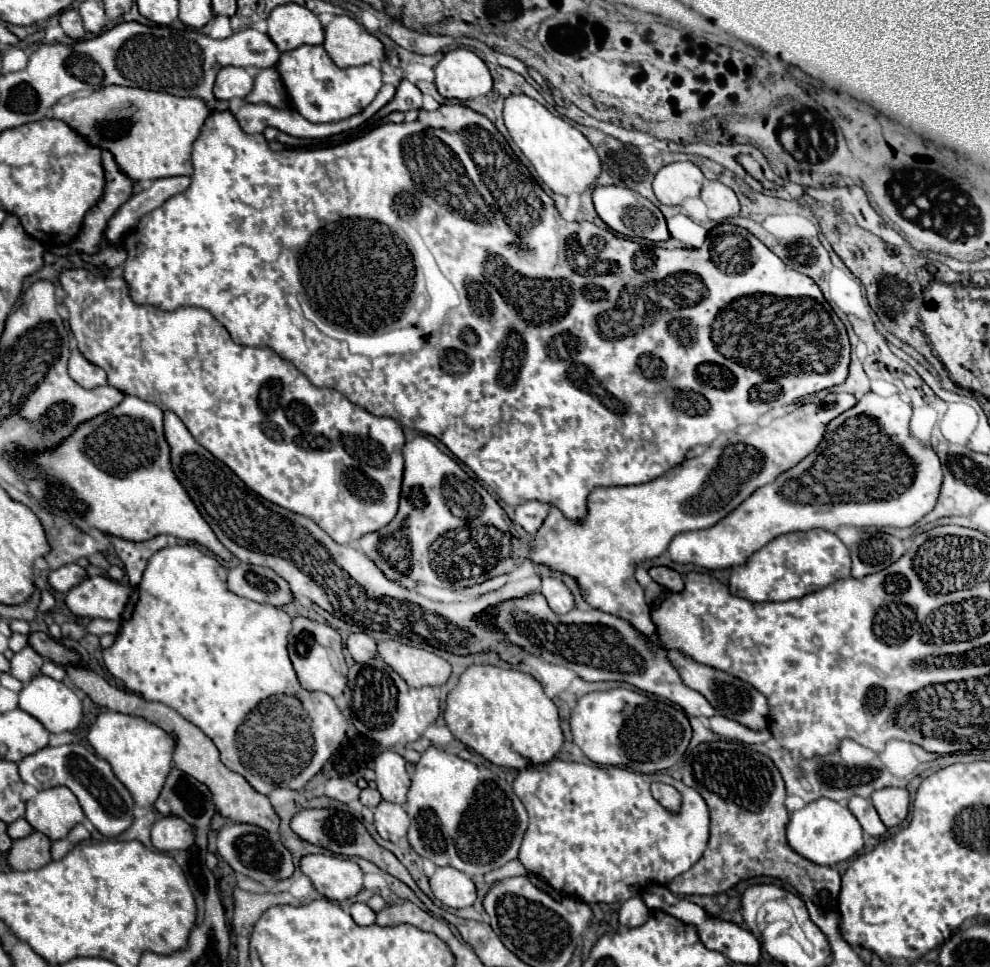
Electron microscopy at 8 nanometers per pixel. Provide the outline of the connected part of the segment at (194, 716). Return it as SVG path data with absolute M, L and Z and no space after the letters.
M176 545L176 547L166 547L166 549L160 549L158 553L154 553L154 557L150 557L150 561L148 561L148 567L142 575L140 585L130 595L130 601L122 613L122 629L120 629L114 645L104 649L106 669L116 679L120 679L132 693L144 697L146 701L158 701L158 703L168 705L170 709L178 711L184 719L188 719L196 727L200 727L218 747L222 763L228 769L232 769L234 773L240 773L258 793L268 795L276 787L302 789L324 767L324 763L330 759L330 755L338 749L338 745L346 737L346 719L330 695L310 693L300 687L294 667L290 663L288 651L286 651L286 637L288 637L288 631L292 629L292 619L286 615L286 611L272 607L272 605L264 605L264 603L256 603L256 601L238 597L236 593L232 593L226 587L226 575L228 575L228 571L214 557L202 553L194 545Z

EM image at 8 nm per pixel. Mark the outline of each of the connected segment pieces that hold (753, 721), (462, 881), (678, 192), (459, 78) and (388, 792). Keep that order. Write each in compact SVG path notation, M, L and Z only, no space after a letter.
M668 651L668 657L670 657L670 663L674 665L674 669L678 671L678 675L682 677L682 681L688 687L692 687L694 691L702 693L710 701L710 705L714 705L714 709L720 715L730 717L730 719L742 723L744 727L748 727L752 731L764 731L768 727L768 703L766 703L766 697L760 691L756 691L750 683L746 683L746 681L742 681L738 677L732 677L732 675L724 673L724 671L700 665L700 663L684 657L678 651Z
M436 867L436 873L430 877L430 887L434 897L446 907L462 909L476 901L472 879L454 867Z
M690 161L670 163L654 177L654 193L664 205L682 205L686 199L700 197L702 185L704 175Z
M454 49L434 67L438 93L446 99L476 99L492 91L492 75L486 63L468 49Z
M384 751L376 757L376 785L384 801L404 805L410 789L410 777L406 773L406 761L394 751Z

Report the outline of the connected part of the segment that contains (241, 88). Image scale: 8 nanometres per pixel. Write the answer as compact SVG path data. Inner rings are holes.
M222 67L216 85L214 85L214 95L218 99L234 99L234 97L246 97L254 87L254 79L246 73L242 67Z

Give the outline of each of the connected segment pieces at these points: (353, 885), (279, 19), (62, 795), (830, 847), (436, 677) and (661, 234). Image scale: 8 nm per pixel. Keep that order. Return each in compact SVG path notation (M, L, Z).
M304 855L300 859L300 871L312 881L322 897L332 901L344 901L362 889L362 869L350 859Z
M278 5L268 17L268 37L280 51L292 51L300 45L322 45L324 27L316 13L304 5Z
M52 787L38 791L38 795L26 803L24 819L34 831L46 835L54 843L64 839L72 827L84 821L84 811L70 789Z
M827 797L808 803L800 811L794 811L786 825L786 837L790 847L804 859L816 865L830 865L830 867L834 867L840 861L848 861L852 855L856 855L864 847L862 839L864 833L858 819L850 813L848 801L849 799L830 801Z
M396 639L378 643L380 657L410 685L410 687L440 687L448 681L452 667L446 659L416 647L398 643Z
M614 185L610 187L596 187L592 193L596 213L600 219L616 233L626 235L626 237L642 237L650 241L668 241L670 231L666 227L666 219L662 211L648 199L638 197L638 193L630 193L630 189L618 189Z

